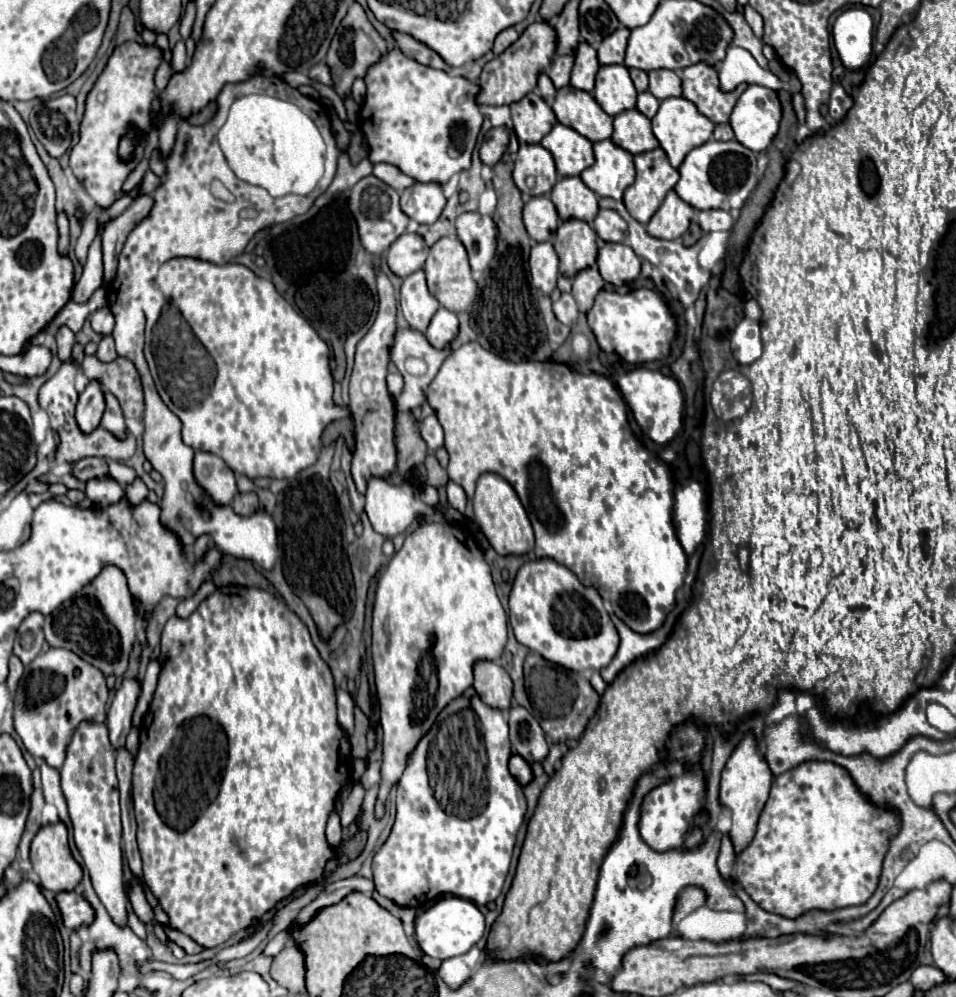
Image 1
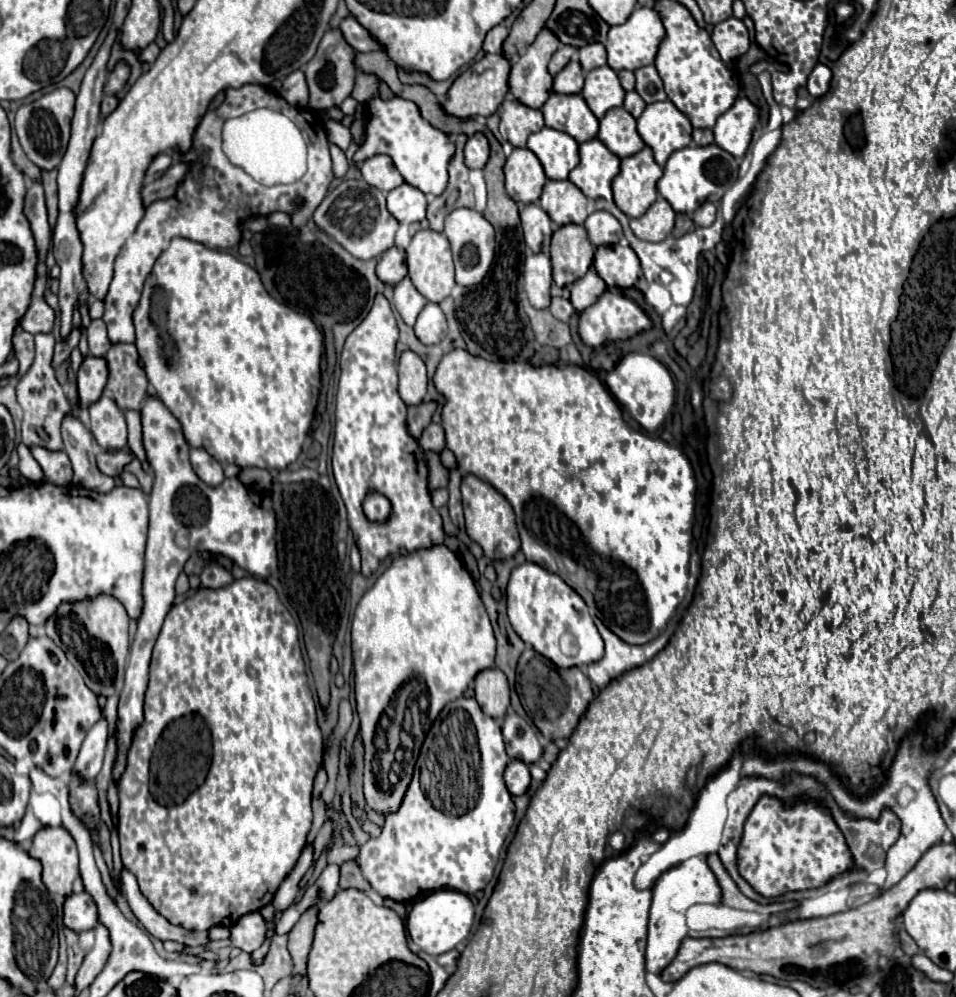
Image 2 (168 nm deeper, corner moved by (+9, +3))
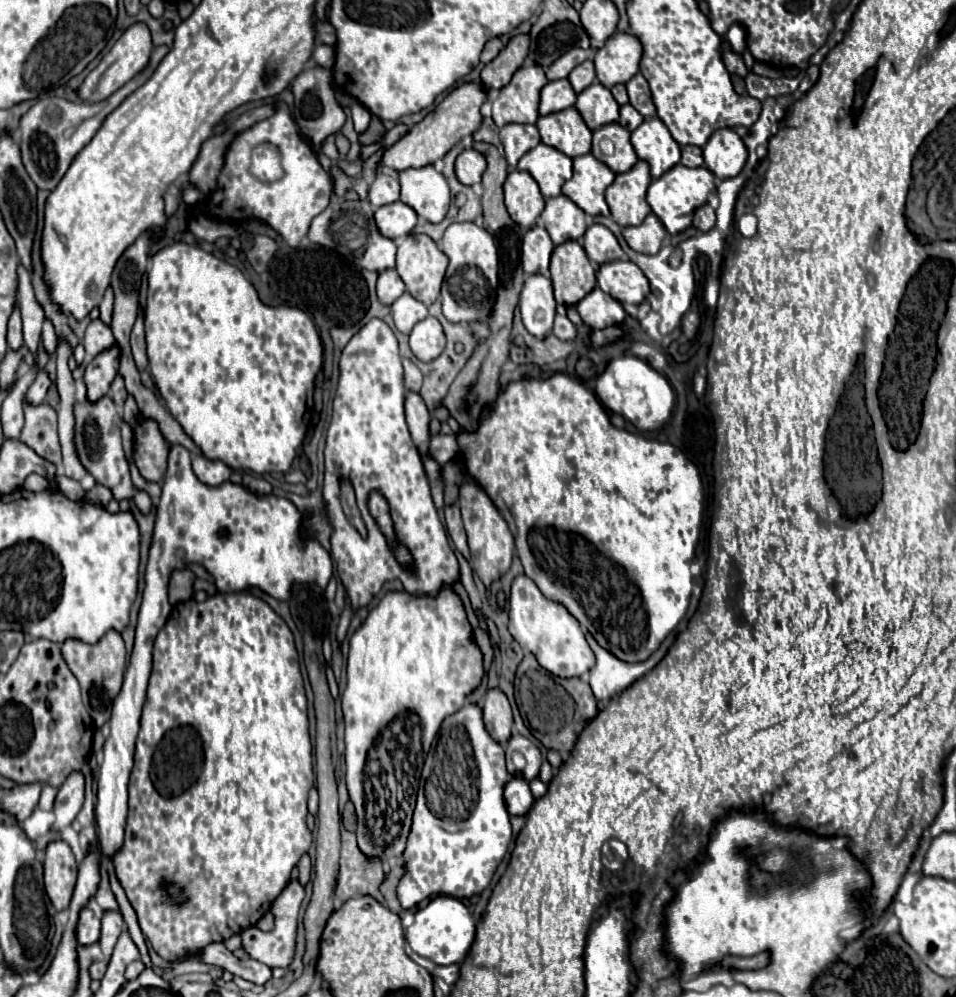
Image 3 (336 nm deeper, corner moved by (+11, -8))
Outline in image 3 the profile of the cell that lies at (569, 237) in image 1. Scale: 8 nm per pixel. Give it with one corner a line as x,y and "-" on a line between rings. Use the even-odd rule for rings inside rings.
569,240
555,246
551,254
551,282
555,300
563,306
577,304
595,288
595,266
591,266
579,242

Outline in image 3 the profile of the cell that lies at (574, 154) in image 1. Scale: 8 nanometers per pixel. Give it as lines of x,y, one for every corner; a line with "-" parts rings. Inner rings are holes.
537,144
535,148
531,148
517,164
519,170
529,172
545,198
551,196
559,196
561,194
561,186
565,184
565,180
571,178
573,174
573,162
569,156
565,156
563,152
559,152
553,146
547,144

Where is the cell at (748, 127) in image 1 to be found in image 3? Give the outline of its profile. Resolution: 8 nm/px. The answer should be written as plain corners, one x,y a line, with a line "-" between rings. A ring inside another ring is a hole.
733,128
713,132
713,136
703,148
703,154
707,168
713,170
719,180
737,176
747,162
745,142

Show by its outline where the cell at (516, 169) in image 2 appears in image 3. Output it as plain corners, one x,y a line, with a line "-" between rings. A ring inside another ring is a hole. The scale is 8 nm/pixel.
513,170
509,172
503,190
505,190
505,206
509,216
523,228
533,226
537,216
545,208
545,198
535,178
529,172

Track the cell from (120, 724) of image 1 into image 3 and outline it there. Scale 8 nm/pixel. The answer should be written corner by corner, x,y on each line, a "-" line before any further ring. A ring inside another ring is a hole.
71,772
65,784
59,788
57,800
55,800
55,830
61,830
73,822
77,812
81,810
85,800
85,776
83,772

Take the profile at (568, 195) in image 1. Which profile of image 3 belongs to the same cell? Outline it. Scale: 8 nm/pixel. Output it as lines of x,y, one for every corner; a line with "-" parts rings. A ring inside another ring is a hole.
563,194
545,200
545,210
541,212
539,222
549,232
553,244
581,240
581,236
587,230
585,212

